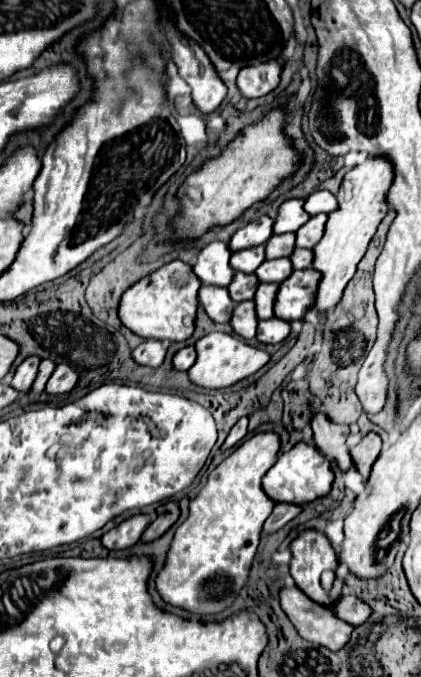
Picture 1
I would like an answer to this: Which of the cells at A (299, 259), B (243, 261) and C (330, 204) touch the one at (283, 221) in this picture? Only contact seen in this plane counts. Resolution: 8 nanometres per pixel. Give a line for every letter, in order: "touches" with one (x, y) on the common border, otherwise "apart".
A: apart
B: apart
C: touches (305, 209)

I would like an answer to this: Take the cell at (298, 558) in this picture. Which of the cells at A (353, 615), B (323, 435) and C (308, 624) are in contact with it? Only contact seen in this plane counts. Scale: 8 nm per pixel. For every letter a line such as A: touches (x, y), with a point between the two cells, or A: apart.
A: touches (338, 601)
B: apart
C: touches (311, 598)

